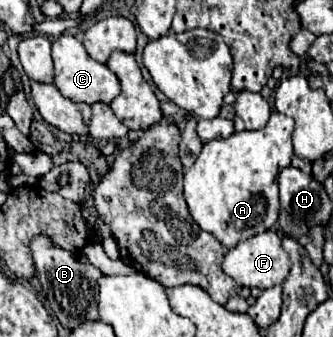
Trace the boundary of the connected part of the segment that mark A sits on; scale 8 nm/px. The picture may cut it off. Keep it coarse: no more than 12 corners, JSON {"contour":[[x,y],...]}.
{"contour":[[293,120],[207,142],[191,218],[233,248],[275,226]]}

